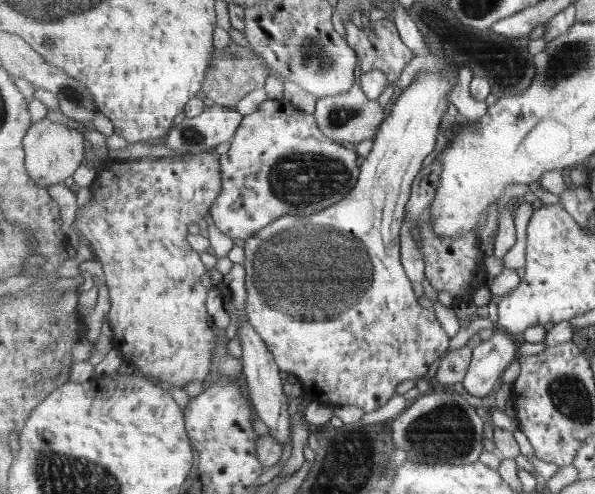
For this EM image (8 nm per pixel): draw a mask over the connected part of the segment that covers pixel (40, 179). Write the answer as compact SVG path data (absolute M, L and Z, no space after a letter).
M43 118L32 124L24 139L26 168L31 176L31 181L43 189L70 182L86 159L86 142L83 138L82 128L73 129L69 125L56 124L55 121L48 118Z

